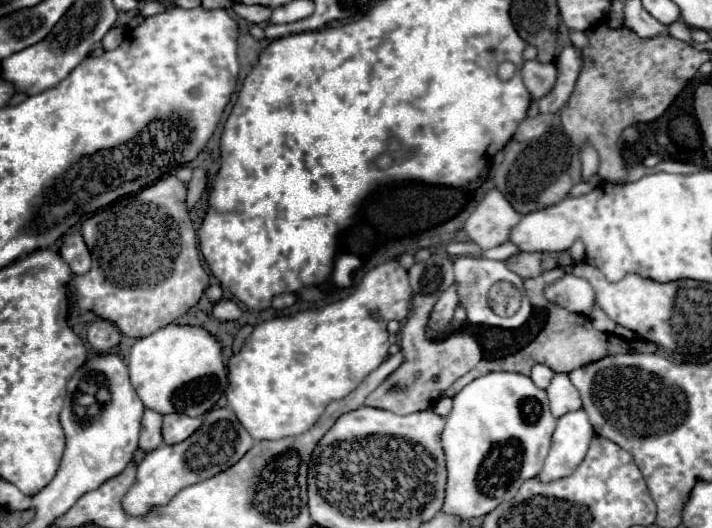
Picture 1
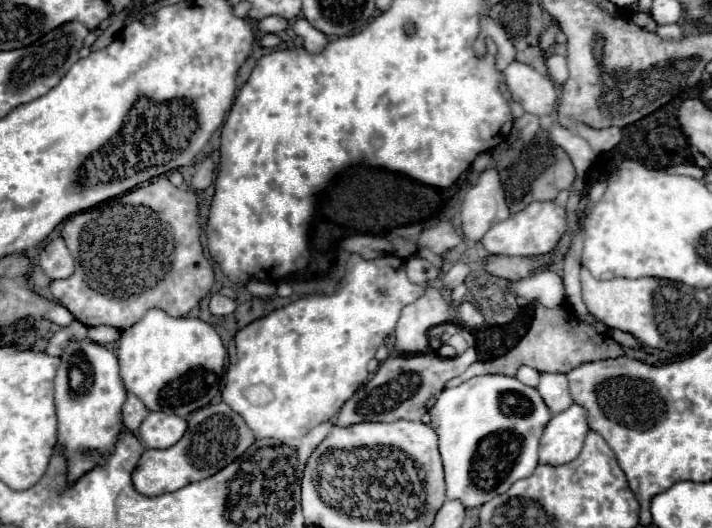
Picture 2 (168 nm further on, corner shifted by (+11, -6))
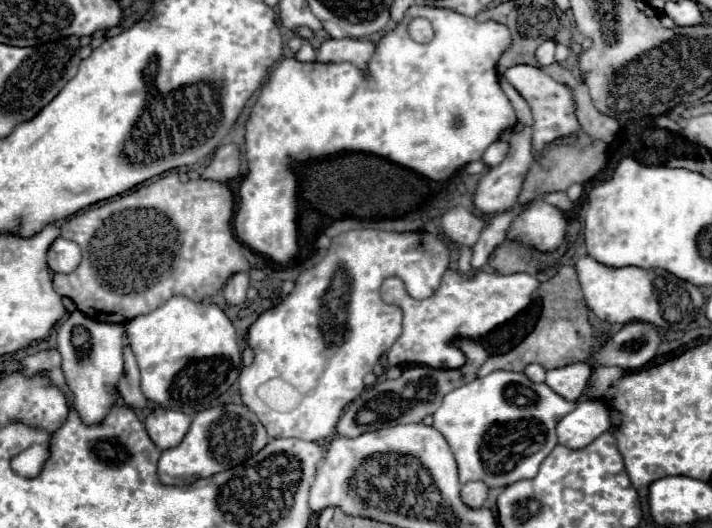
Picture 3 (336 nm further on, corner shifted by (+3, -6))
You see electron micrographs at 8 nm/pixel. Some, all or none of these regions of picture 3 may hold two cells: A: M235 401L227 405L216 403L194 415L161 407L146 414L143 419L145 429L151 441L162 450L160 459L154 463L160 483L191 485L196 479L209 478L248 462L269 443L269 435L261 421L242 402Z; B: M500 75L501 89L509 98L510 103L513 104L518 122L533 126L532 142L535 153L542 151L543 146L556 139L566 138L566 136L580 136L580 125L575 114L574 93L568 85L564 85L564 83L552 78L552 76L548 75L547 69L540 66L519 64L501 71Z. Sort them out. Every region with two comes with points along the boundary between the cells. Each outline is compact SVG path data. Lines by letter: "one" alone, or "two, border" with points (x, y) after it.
A: two, border (193, 415), (184, 437), (175, 446), (162, 450)
B: two, border (501, 77), (503, 76), (516, 89), (528, 105), (531, 111), (532, 124)

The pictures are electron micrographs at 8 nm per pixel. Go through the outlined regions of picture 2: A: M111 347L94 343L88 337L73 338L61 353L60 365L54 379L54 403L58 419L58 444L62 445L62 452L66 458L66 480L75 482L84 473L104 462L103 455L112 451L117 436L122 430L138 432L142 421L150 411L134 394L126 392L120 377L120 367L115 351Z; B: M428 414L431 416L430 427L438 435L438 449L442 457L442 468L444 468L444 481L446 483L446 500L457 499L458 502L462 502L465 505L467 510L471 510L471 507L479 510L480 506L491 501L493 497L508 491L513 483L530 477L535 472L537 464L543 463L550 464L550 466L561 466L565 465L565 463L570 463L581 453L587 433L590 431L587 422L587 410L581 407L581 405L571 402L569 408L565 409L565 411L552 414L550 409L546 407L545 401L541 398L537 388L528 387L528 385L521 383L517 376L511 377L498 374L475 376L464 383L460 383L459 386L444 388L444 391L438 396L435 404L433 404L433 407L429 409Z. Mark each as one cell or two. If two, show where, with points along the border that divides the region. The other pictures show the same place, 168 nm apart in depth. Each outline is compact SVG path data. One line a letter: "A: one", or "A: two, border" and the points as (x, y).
A: two, border (127, 393), (121, 408), (124, 429)
B: two, border (552, 414), (539, 439), (537, 449), (539, 463)

